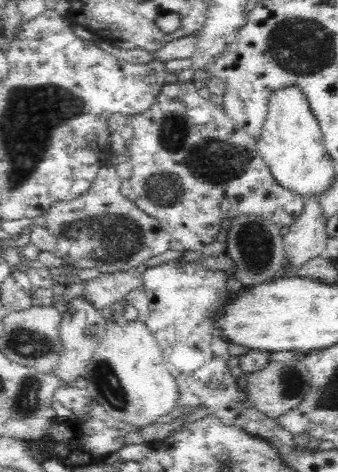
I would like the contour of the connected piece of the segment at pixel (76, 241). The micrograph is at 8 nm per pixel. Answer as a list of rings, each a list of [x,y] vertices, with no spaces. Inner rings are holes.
[[[113,164],[102,166],[87,193],[74,200],[57,202],[43,213],[39,222],[58,240],[56,256],[80,270],[96,268],[101,273],[112,273],[135,269],[141,262],[170,249],[170,233],[155,217],[139,209],[132,198],[122,196],[121,182],[123,179]]]

